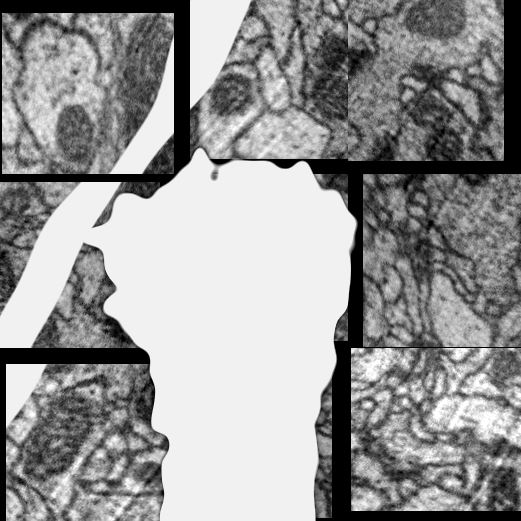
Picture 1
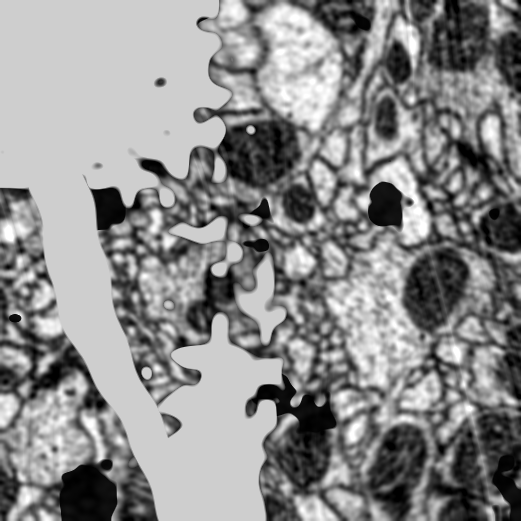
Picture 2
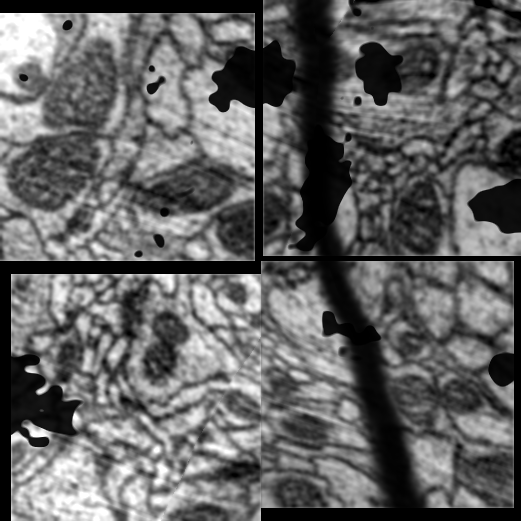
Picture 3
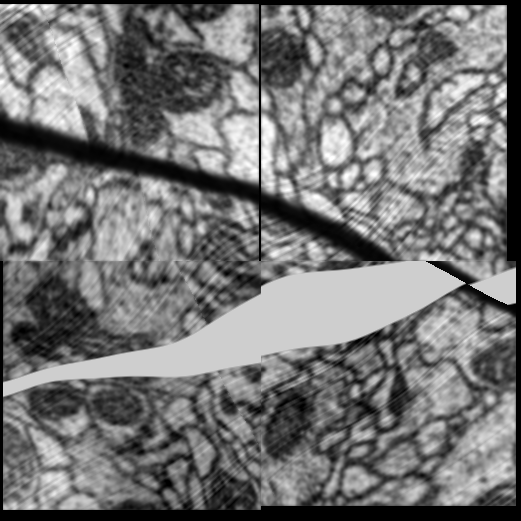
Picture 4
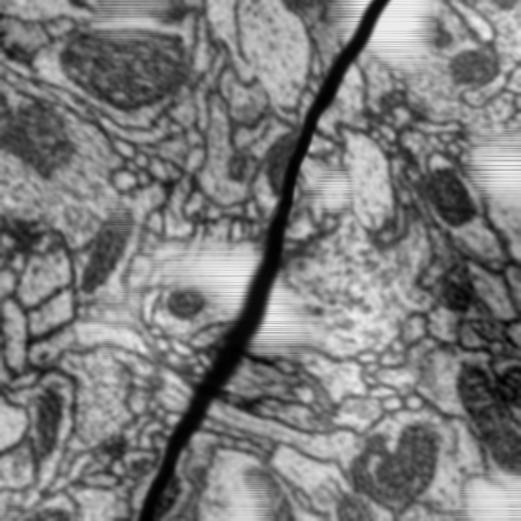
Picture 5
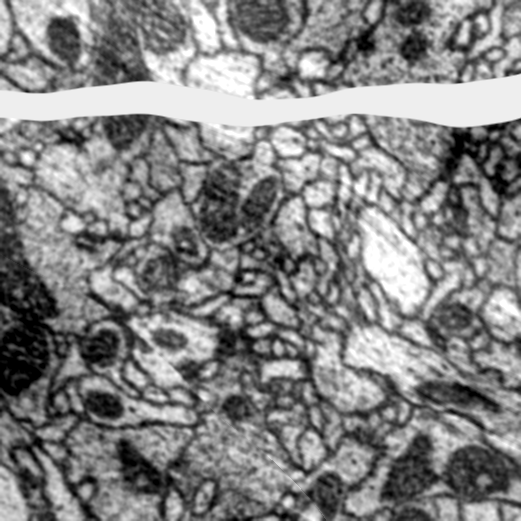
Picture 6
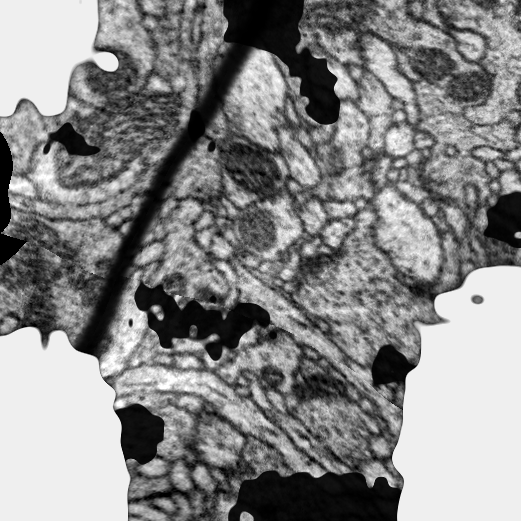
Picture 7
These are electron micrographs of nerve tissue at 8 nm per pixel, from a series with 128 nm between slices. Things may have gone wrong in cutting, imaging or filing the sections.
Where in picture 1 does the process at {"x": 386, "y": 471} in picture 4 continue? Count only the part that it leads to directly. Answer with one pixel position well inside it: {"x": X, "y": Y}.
{"x": 367, "y": 465}

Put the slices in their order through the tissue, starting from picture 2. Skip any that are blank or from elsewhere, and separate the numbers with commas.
2, 3, 5, 7, 1, 6, 4

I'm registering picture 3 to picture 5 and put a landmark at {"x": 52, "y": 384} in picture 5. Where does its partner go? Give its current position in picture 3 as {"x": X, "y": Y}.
{"x": 34, "y": 485}

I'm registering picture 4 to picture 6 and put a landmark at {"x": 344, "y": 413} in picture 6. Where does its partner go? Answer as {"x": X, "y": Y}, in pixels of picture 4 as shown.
{"x": 410, "y": 423}

